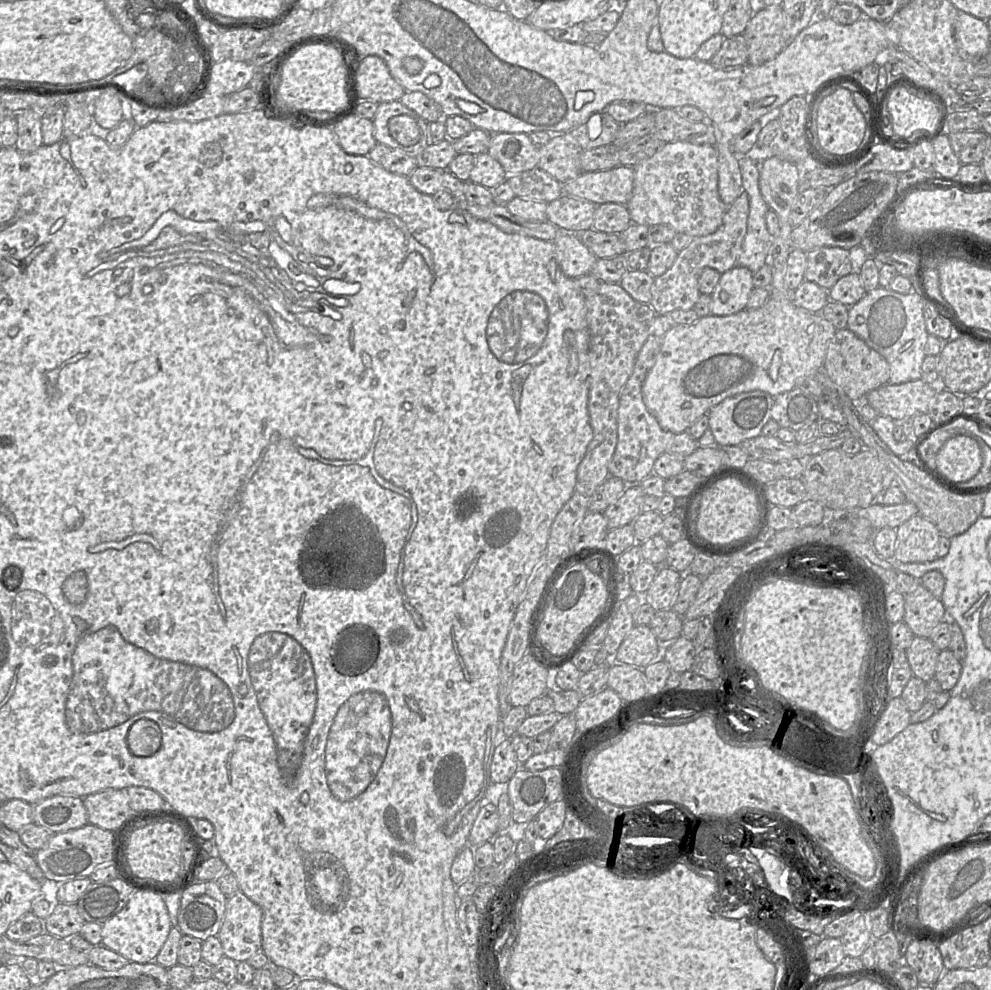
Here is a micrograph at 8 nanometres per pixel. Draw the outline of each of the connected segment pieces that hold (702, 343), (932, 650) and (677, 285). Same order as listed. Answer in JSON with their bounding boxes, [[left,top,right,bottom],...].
[[642,156,837,434],[906,636,940,682],[650,190,749,315]]

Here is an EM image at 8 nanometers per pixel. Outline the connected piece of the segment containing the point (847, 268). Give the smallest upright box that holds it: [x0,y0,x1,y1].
[805,247,852,290]

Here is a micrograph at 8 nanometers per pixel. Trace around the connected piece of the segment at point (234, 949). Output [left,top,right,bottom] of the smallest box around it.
[218,891,263,962]

